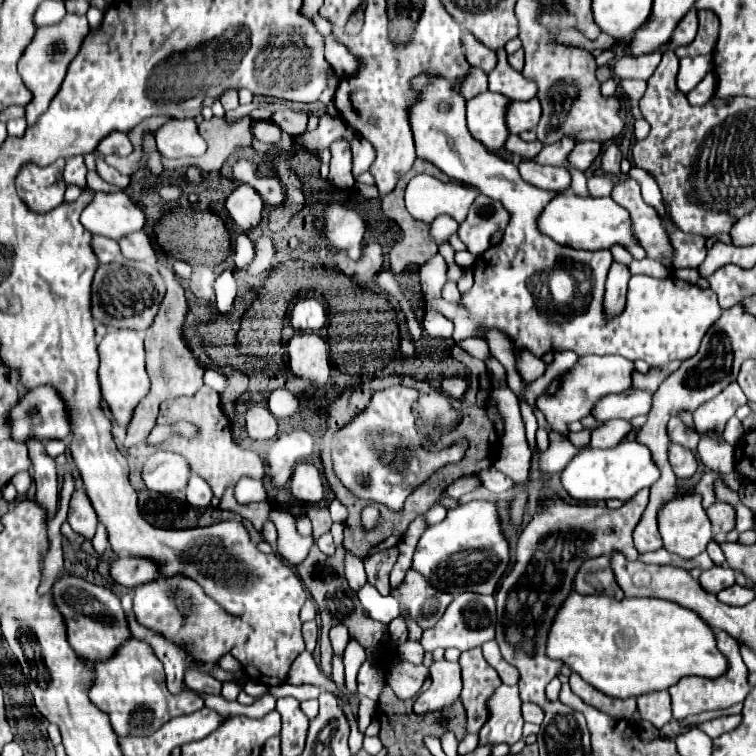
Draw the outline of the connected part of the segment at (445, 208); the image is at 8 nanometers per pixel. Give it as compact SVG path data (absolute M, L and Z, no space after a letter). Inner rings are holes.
M416 175L406 187L406 209L420 221L434 221L440 213L464 221L478 191L456 181L440 181L430 175Z

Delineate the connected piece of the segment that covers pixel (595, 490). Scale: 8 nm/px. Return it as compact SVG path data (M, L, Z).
M620 441L608 449L584 449L578 453L562 471L562 485L578 501L606 501L620 499L628 501L640 489L650 487L658 481L660 469L652 461L652 453L638 441Z

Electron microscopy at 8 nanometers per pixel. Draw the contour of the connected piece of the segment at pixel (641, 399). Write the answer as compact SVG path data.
M628 389L618 395L602 397L596 403L592 415L598 421L632 419L638 415L648 415L648 409L652 409L652 393L640 389Z

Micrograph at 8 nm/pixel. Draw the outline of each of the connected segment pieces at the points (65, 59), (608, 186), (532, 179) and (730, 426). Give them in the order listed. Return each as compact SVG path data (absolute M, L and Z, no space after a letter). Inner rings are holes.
M66 15L64 21L60 21L58 25L40 27L36 31L34 39L30 41L30 45L24 49L24 53L18 61L18 71L20 71L26 87L32 91L32 101L26 105L28 125L36 125L36 119L48 109L48 105L50 105L52 97L58 93L58 89L66 77L66 69L68 69L70 61L74 59L74 55L78 53L86 33L88 33L86 17ZM72 23L74 23L74 27L72 27Z
M600 175L600 177L592 177L588 179L588 191L592 197L604 197L604 195L610 195L614 189L614 181L606 175Z
M520 159L520 175L524 181L530 185L536 185L540 189L548 191L562 191L566 193L570 189L570 173L562 167L548 167L548 165L538 165L532 159Z
M732 417L728 423L726 423L726 429L724 429L724 439L730 443L730 445L736 445L740 435L744 435L744 429L742 429L742 423Z

